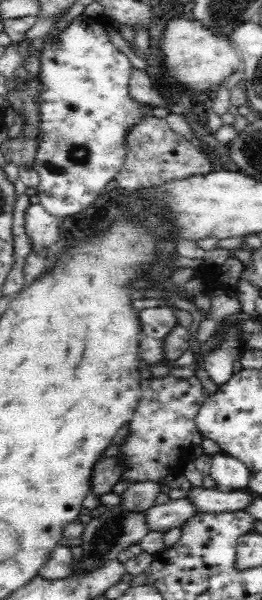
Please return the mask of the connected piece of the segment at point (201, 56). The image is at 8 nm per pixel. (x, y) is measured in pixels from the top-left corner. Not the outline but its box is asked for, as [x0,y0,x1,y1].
[161,18,244,91]

